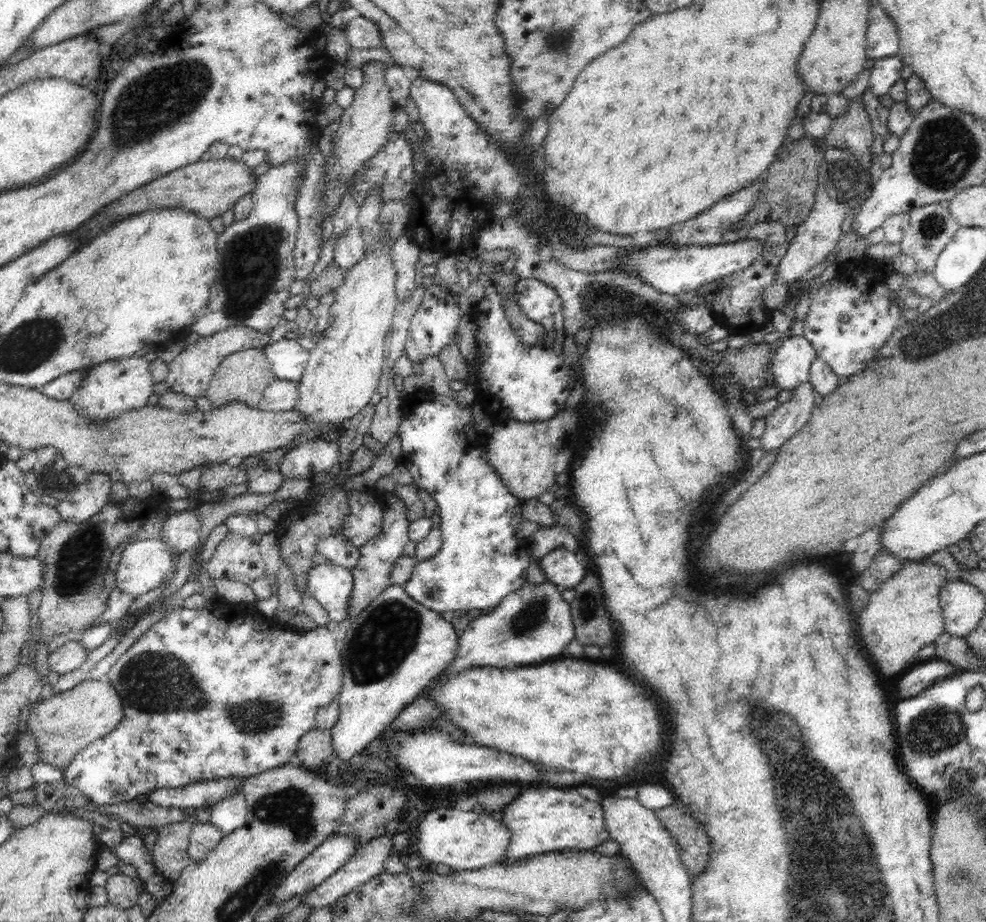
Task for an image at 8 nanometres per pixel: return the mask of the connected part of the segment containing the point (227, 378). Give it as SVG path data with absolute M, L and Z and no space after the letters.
M264 348L241 350L240 352L229 354L222 359L222 362L215 370L212 380L209 382L209 388L205 395L210 399L213 408L238 401L256 409L259 406L260 400L262 400L265 388L274 378L275 376L272 374Z

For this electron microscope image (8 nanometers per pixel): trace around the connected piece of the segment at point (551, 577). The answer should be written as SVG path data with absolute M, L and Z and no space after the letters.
M566 547L551 550L540 558L540 567L546 575L546 580L565 589L574 588L580 584L586 574L587 565L584 553L574 553Z

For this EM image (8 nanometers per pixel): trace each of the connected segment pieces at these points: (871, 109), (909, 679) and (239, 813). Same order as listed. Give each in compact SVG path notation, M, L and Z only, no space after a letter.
M869 88L864 90L860 97L862 97L864 105L866 105L866 111L868 111L872 125L872 137L874 137L871 146L872 152L876 156L881 156L884 153L882 145L890 134L887 121L889 109L878 101L876 95Z
M936 658L934 662L926 662L922 666L912 668L898 682L898 686L896 686L896 698L900 698L900 700L914 698L916 694L926 690L934 682L944 680L944 678L950 678L950 676L956 674L956 669L951 663Z
M243 793L222 798L210 808L209 822L218 827L224 835L234 832L246 822L247 800Z

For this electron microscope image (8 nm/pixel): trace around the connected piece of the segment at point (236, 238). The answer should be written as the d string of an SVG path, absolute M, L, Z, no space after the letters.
M294 157L288 162L280 164L280 166L273 166L270 170L266 171L265 174L262 174L257 180L257 188L253 191L252 195L252 209L250 215L246 216L244 220L234 221L230 224L229 227L224 227L224 231L218 234L217 246L218 246L218 262L217 262L217 277L215 280L214 286L210 289L209 304L206 310L206 314L202 318L198 319L197 322L194 322L190 327L190 331L196 332L201 337L207 337L213 335L219 330L224 330L225 328L230 328L233 326L244 325L248 326L258 332L272 332L272 329L284 316L286 308L284 308L285 303L288 301L290 294L290 285L296 279L295 273L295 254L294 248L297 240L297 233L299 230L298 226L298 216L295 201L297 200L297 195L299 194L299 189L305 181L307 172L307 164L304 159L300 157Z

